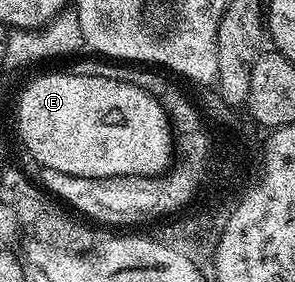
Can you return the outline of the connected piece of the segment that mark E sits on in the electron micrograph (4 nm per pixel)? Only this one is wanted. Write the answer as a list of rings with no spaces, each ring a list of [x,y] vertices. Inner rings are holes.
[[[42,74],[34,78],[26,86],[26,91],[18,98],[18,138],[26,145],[26,150],[39,162],[42,170],[64,172],[68,176],[88,176],[89,178],[107,178],[108,176],[162,176],[171,169],[170,161],[176,158],[174,131],[170,128],[170,117],[155,98],[148,96],[144,88],[136,88],[136,84],[128,84],[124,80],[112,80],[108,76],[88,76],[87,74]]]

